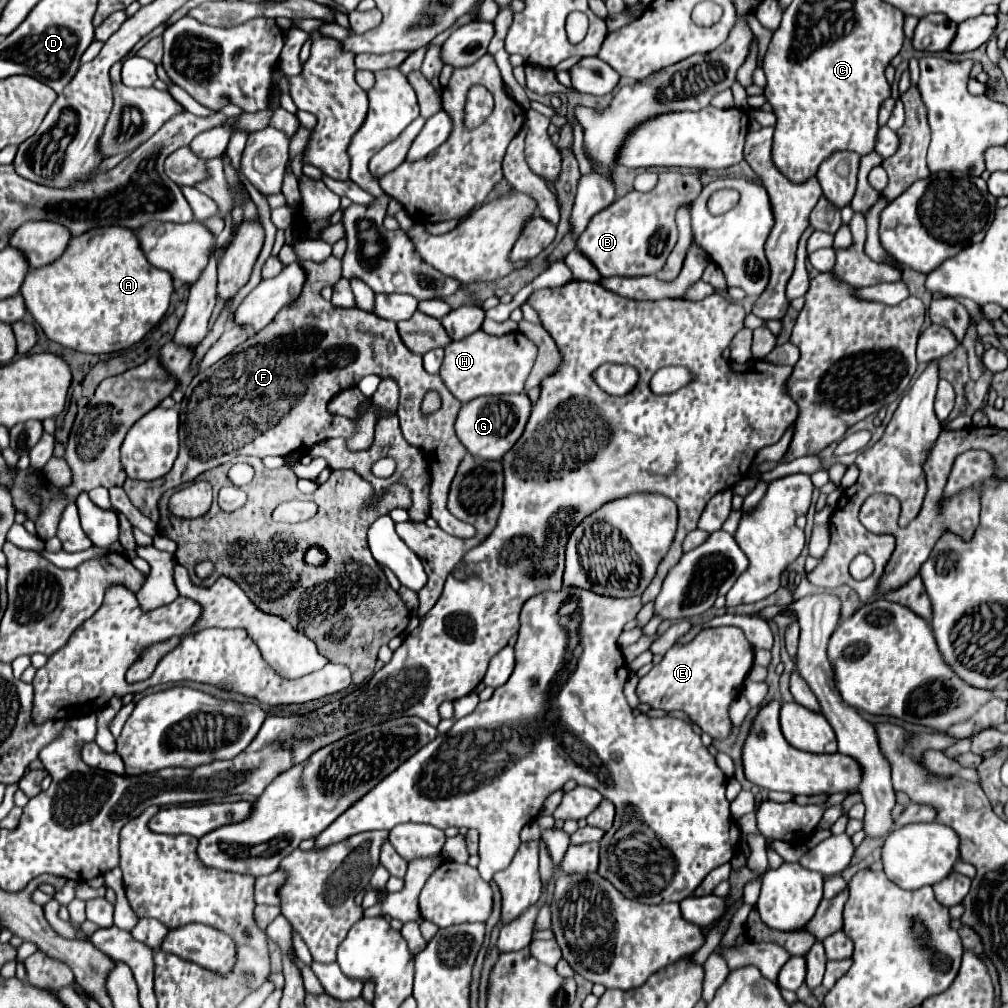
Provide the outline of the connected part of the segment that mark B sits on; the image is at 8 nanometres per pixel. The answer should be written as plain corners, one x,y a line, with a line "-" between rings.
664,171
652,191
630,191
604,211
596,213
590,219
590,227
586,227
580,235
578,249
594,263
602,277
654,275
664,267
678,241
678,229
674,223
678,207
694,201
700,191
702,183
698,175

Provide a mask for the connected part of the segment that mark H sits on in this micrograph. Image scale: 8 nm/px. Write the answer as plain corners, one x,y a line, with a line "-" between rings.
476,331
462,341
452,341
444,347
444,361
440,377
448,391
462,403
482,395
502,395
502,393
522,393
524,381
534,365
536,347
522,333
508,333
502,337

